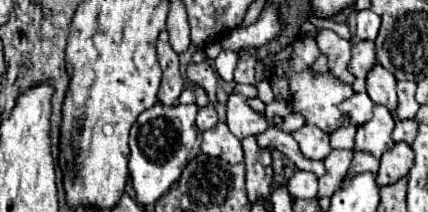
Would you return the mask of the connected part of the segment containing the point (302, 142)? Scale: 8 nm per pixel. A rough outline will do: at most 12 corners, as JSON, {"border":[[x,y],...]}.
{"border":[[319,127],[293,133],[303,157],[323,161],[331,153],[329,135]]}

